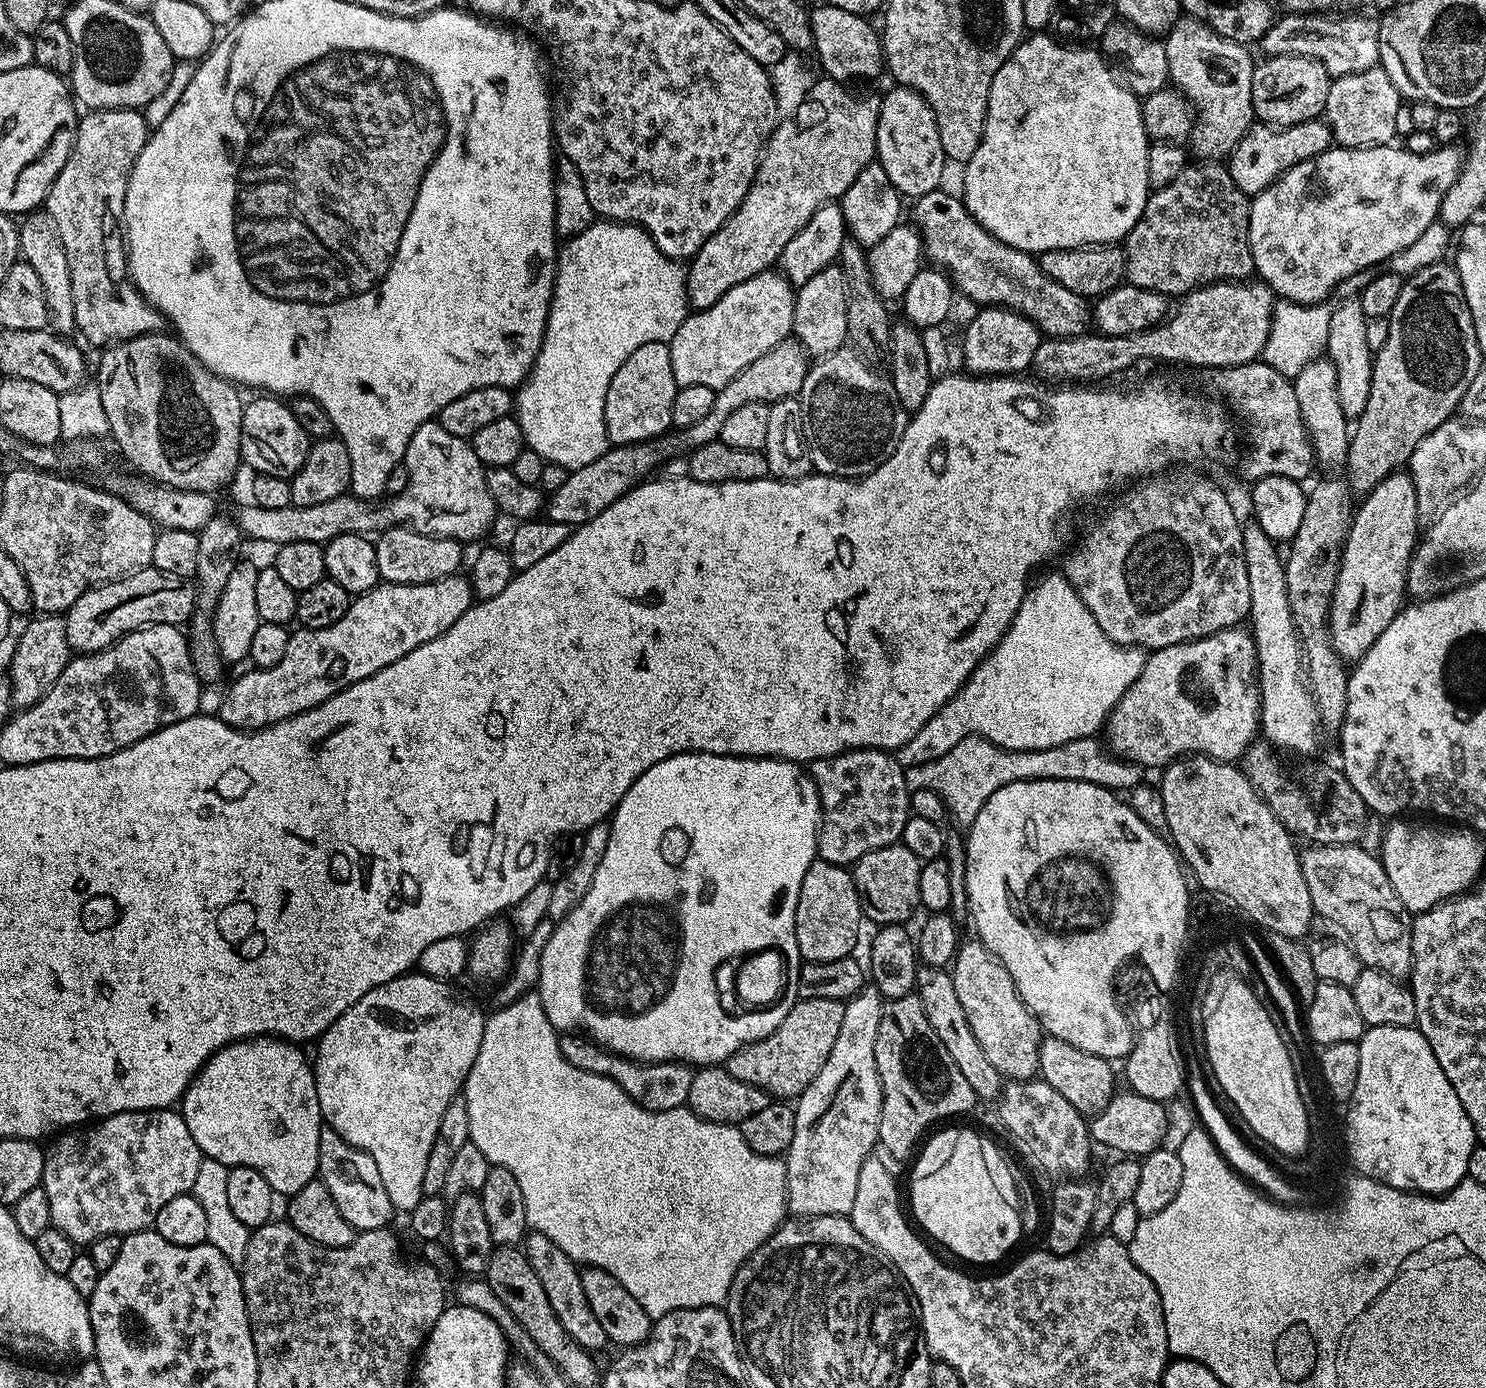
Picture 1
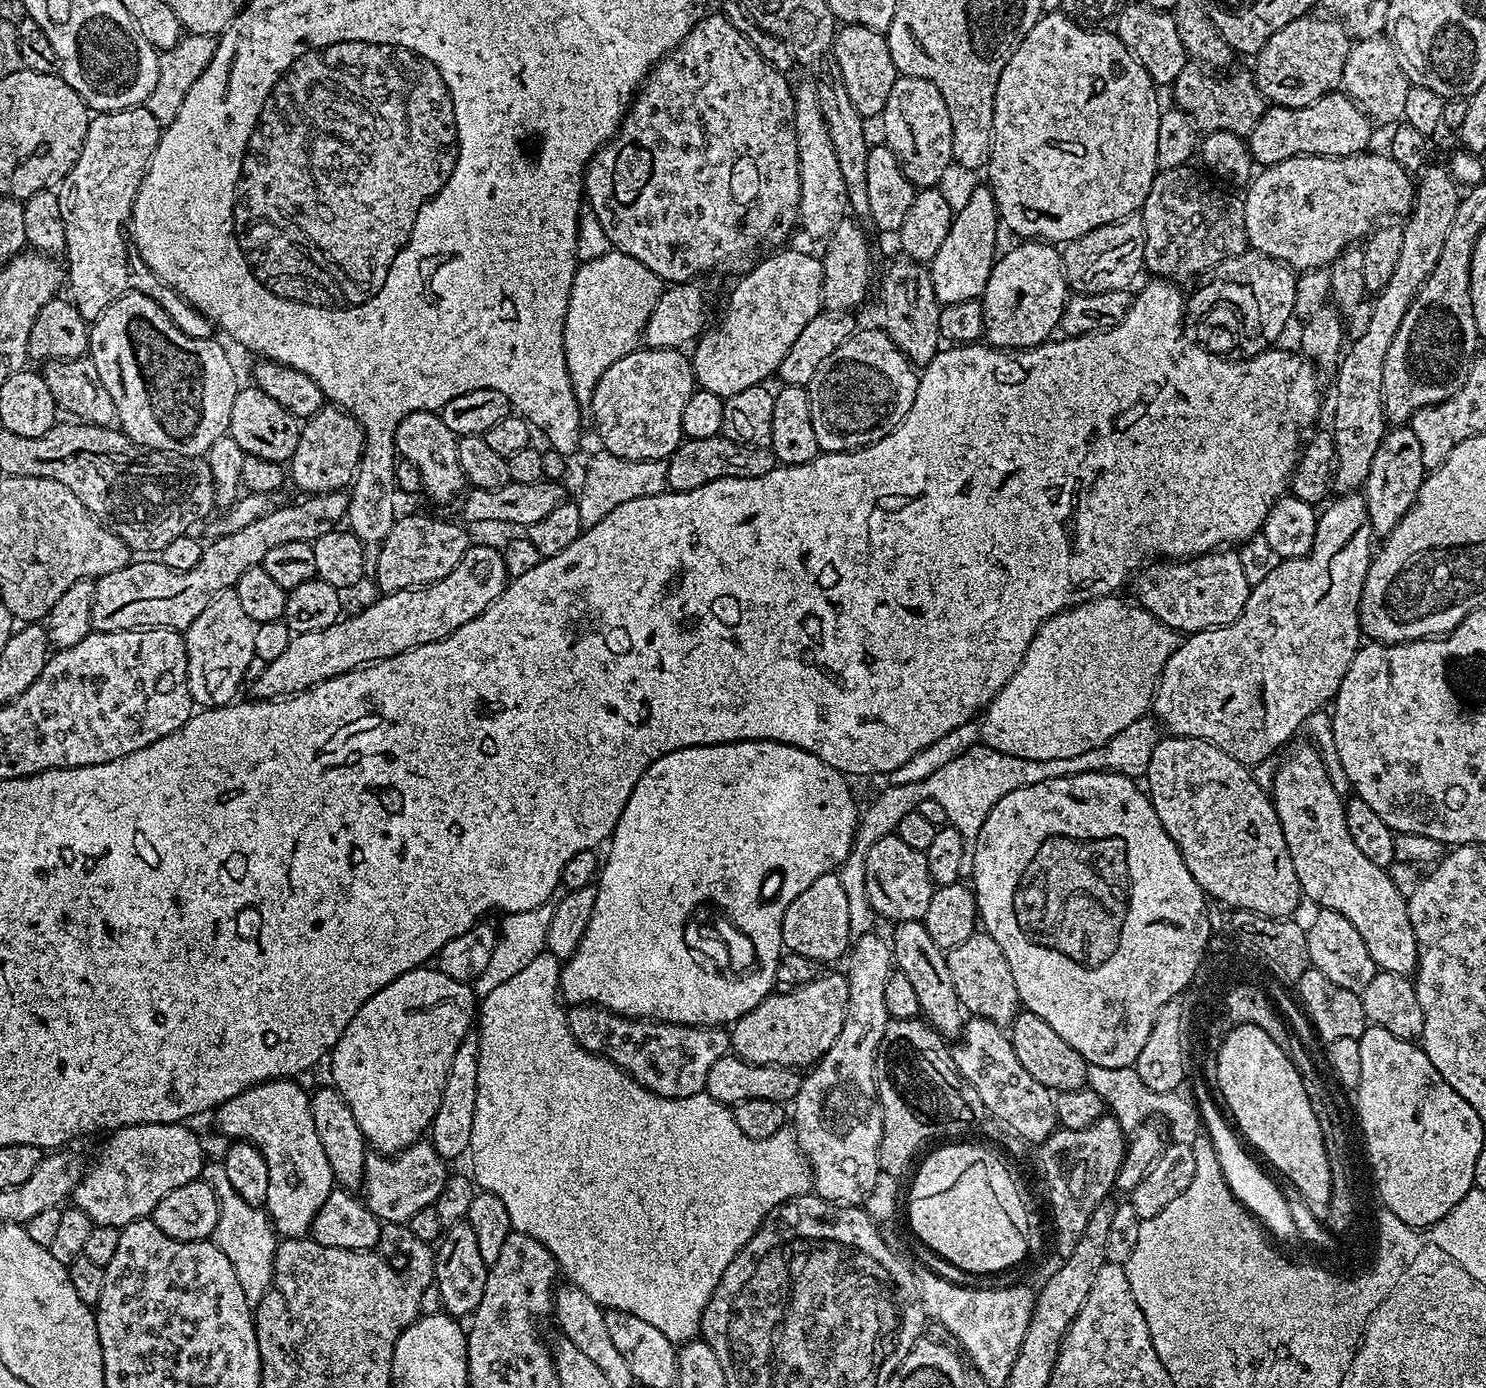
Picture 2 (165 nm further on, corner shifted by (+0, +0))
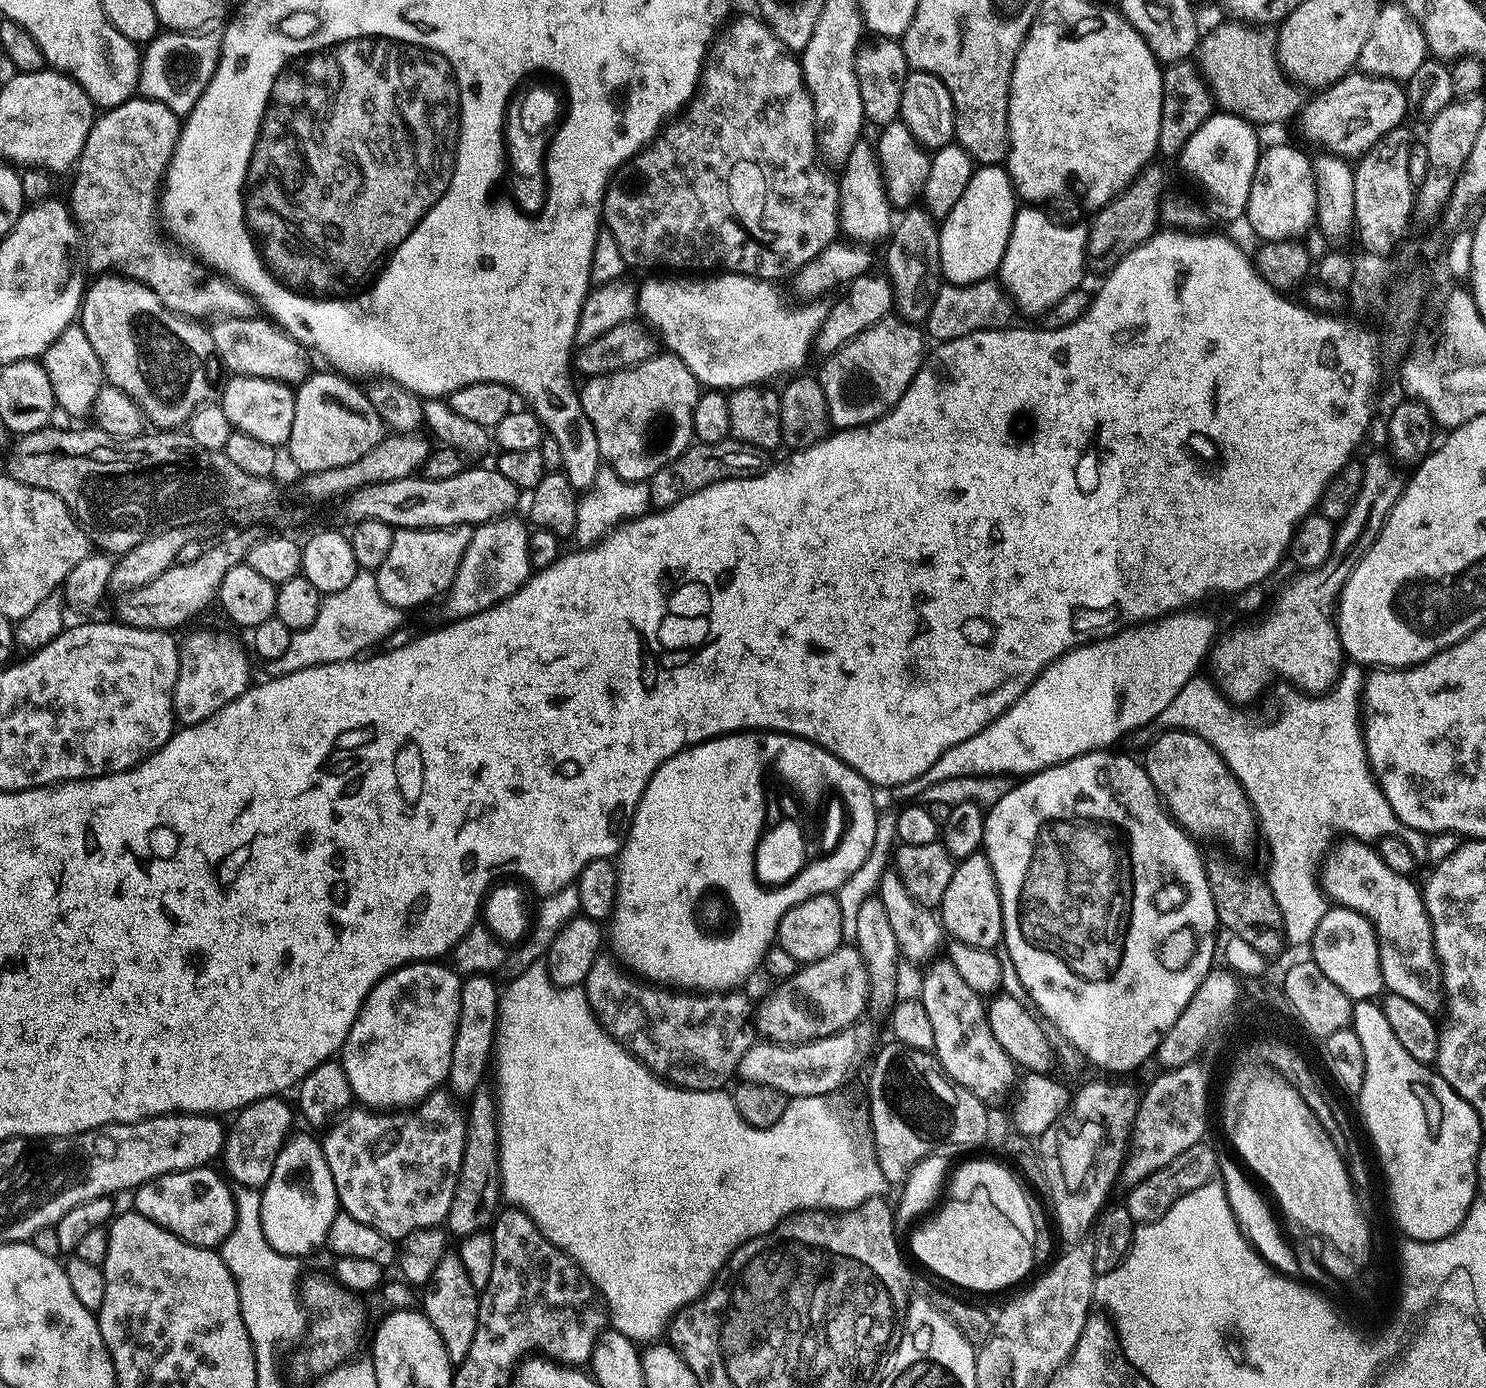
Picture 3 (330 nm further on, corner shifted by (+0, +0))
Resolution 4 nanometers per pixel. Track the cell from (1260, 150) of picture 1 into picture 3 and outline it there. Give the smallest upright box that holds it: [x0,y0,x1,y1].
[1298,70,1409,158]

